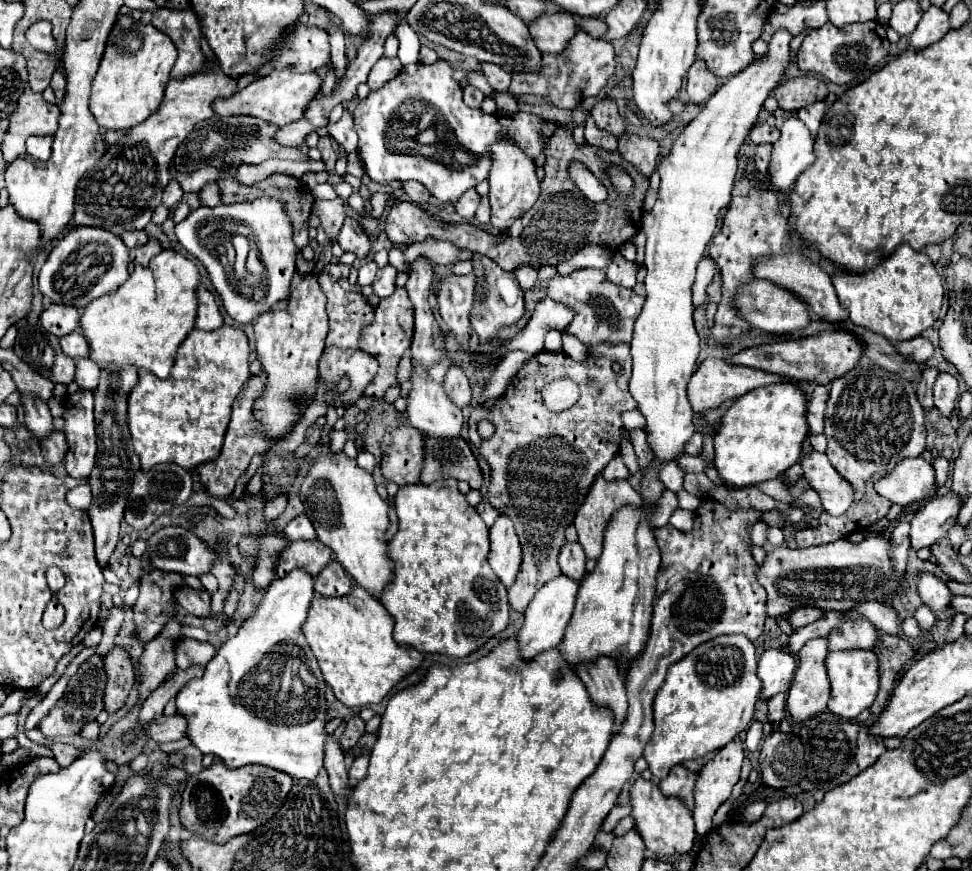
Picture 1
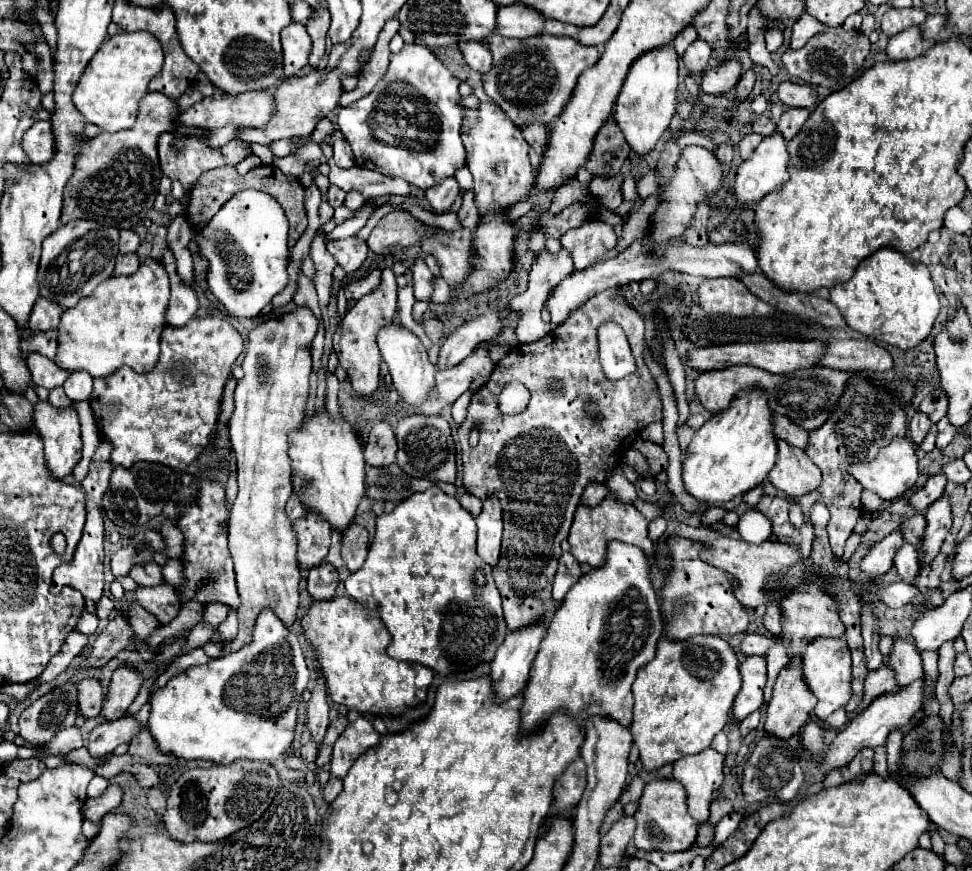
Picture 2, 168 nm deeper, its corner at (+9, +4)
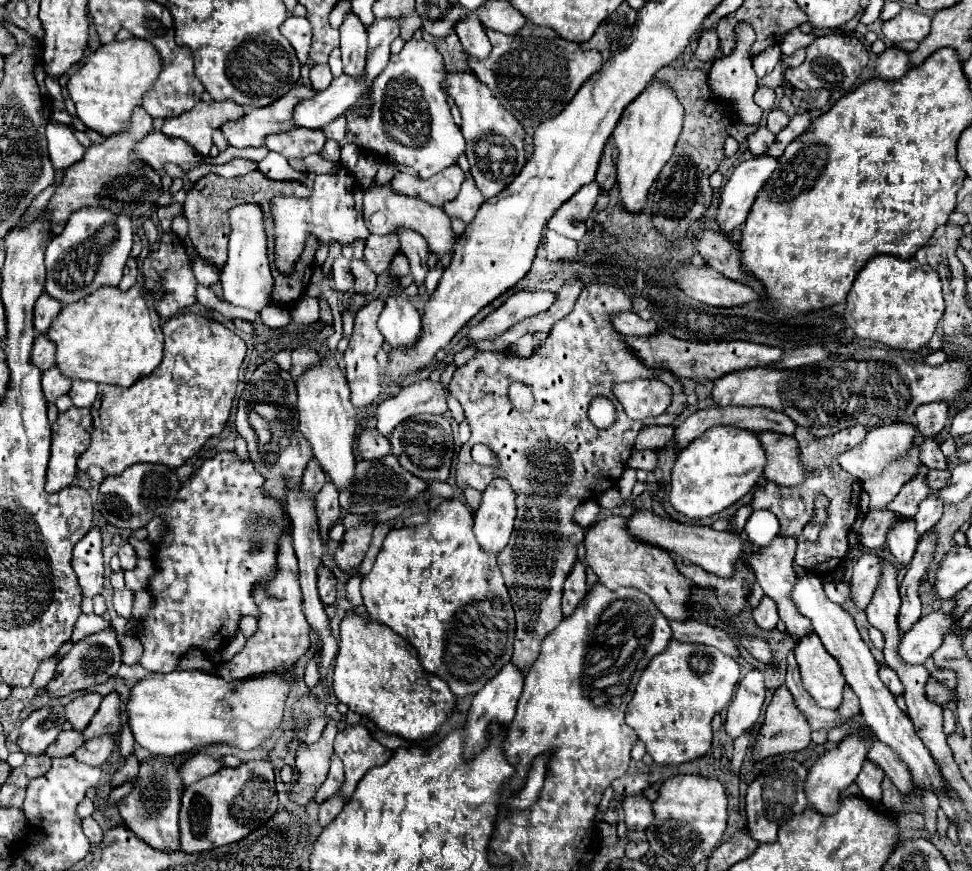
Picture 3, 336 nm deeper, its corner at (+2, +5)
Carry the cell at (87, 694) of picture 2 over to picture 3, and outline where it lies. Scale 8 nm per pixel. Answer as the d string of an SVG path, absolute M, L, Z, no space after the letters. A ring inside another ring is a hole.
M86 693L80 695L76 699L72 699L64 711L66 711L66 721L72 725L74 731L84 731L86 725L90 723L90 719L94 717L94 713L100 707L102 697L98 693Z

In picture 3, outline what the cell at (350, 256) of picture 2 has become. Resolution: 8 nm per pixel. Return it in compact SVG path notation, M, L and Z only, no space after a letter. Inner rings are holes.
M352 259L352 275L354 275L354 293L362 293L368 295L374 291L376 287L376 277L374 273L370 273L370 267L360 259Z

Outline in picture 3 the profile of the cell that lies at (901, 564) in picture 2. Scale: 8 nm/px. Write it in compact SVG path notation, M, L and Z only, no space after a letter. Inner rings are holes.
M900 515L896 525L886 535L886 547L898 563L908 565L916 553L918 539L918 533L914 533L914 519Z

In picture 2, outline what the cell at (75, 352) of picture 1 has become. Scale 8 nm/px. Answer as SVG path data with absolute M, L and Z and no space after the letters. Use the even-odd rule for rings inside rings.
M49 330L49 332L39 332L39 334L33 334L27 342L21 344L21 350L23 350L23 356L29 354L31 350L39 350L39 354L47 356L47 358L55 358L57 354L57 330Z

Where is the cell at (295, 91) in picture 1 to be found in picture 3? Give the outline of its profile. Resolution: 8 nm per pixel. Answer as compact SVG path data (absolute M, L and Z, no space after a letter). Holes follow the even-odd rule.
M198 101L190 113L182 113L182 117L174 117L164 121L162 133L166 137L178 137L186 141L194 153L206 157L212 149L212 133L220 129L222 121L242 117L242 107L234 105L234 101Z

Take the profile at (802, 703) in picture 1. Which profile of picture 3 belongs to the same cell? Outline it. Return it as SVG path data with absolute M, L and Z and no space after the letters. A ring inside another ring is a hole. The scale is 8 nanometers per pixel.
M780 687L770 705L766 707L766 715L764 715L764 723L758 731L758 739L752 745L752 761L764 761L772 755L782 755L782 753L792 753L792 751L800 751L810 747L810 727L806 725L804 715L800 713L800 709L796 709L792 693L788 691L788 687Z

